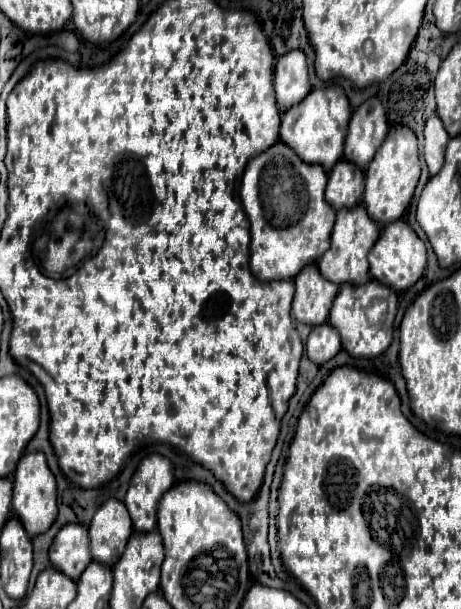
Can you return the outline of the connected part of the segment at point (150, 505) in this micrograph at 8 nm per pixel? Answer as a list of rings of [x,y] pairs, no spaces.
[[[148,454],[140,462],[124,500],[134,522],[134,530],[150,532],[156,528],[158,500],[172,486],[172,482],[174,466],[166,456]]]

